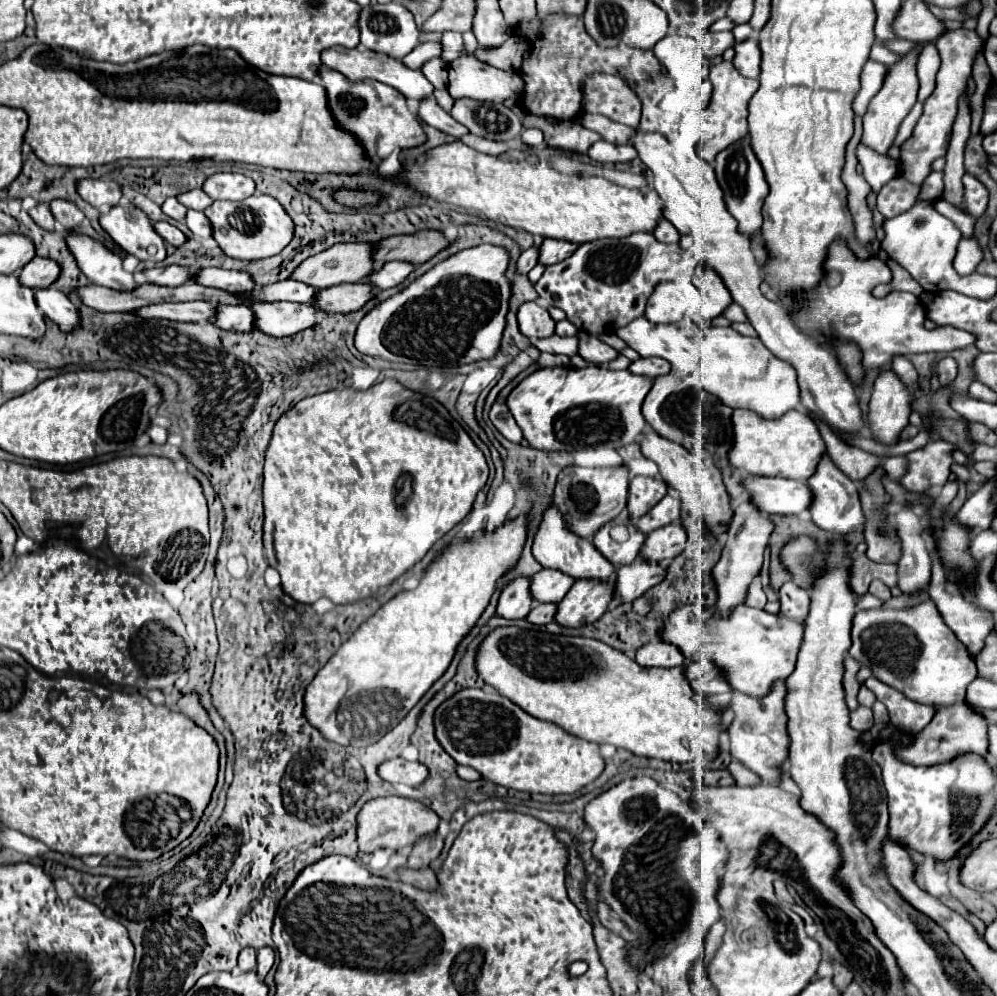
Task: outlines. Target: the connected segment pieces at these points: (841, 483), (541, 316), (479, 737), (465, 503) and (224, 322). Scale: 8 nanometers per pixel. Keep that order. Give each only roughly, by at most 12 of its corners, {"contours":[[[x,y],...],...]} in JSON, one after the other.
{"contours":[[[829,455],[813,479],[813,523],[837,535],[863,531],[859,487]],[[523,303],[519,329],[529,339],[555,333],[545,307]],[[491,689],[437,707],[457,763],[517,791],[575,793],[595,743]],[[395,379],[279,417],[283,593],[373,595],[471,511],[483,453]],[[249,305],[217,307],[217,327],[253,331]]]}

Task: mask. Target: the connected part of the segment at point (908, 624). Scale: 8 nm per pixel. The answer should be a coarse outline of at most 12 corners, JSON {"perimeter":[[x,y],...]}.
{"perimeter":[[935,603],[853,617],[849,655],[923,705],[965,701],[975,661]]}

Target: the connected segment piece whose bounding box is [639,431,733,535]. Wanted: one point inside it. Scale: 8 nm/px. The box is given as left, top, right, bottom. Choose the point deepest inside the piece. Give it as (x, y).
(687, 472)

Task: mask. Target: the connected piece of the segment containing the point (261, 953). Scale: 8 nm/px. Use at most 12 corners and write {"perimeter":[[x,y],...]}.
{"perimeter":[[271,947],[257,951],[257,975],[263,979],[273,967],[275,953]]}

